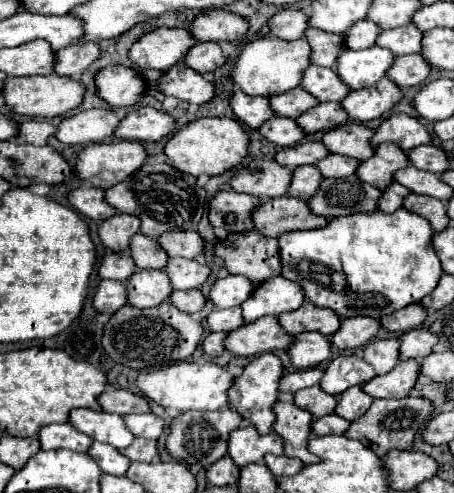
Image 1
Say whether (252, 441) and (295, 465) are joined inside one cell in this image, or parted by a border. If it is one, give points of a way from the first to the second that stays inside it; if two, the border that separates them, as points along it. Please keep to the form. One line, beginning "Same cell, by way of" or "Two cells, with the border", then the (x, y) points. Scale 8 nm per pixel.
Two cells, with the border (263, 462), (264, 456), (266, 454), (270, 453), (275, 455), (283, 455)

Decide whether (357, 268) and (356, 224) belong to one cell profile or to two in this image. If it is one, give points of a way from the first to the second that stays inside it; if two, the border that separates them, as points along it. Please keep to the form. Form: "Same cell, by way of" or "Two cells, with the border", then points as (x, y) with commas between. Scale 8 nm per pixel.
Same cell, by way of (362, 245)

